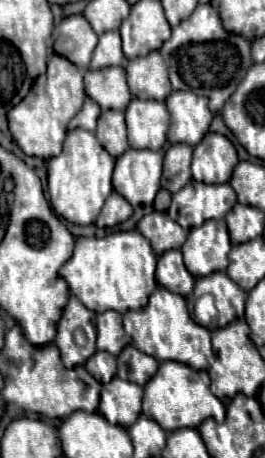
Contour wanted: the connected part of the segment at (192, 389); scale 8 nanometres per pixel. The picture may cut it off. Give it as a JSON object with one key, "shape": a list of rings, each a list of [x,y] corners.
{"shape":[[[168,360],[160,364],[156,376],[152,376],[152,380],[144,386],[142,414],[150,420],[156,420],[166,432],[172,432],[178,428],[198,428],[206,418],[224,422],[226,408],[210,392],[210,378],[206,372]]]}

